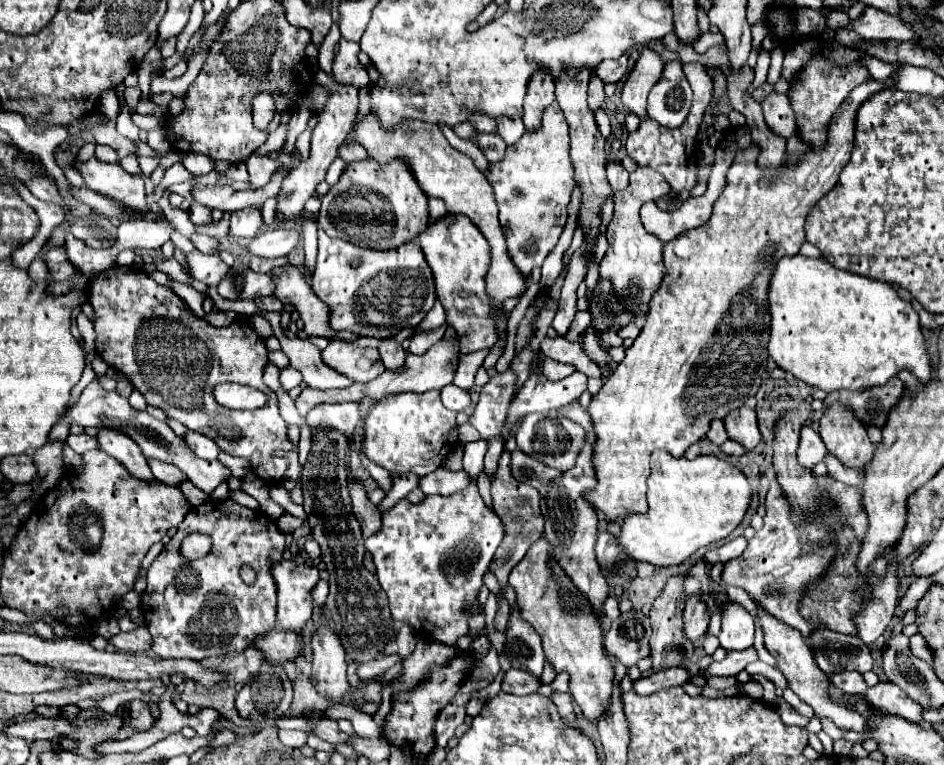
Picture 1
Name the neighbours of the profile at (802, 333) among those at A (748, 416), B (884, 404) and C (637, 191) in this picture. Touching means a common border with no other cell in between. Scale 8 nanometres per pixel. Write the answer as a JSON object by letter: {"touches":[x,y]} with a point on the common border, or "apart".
{"A":"apart","B":{"touches":[863,388]},"C":"apart"}

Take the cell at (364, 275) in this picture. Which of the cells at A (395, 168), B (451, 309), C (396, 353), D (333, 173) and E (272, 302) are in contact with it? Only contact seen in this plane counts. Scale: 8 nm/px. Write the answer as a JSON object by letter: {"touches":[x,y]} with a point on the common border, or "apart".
{"A":{"touches":[361,244]},"B":{"touches":[428,266]},"C":{"touches":[386,336]},"D":"apart","E":"apart"}

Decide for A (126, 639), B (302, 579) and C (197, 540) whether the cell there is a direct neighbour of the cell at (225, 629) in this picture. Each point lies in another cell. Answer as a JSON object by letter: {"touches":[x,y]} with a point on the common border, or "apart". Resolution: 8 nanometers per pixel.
{"A":{"touches":[150,636]},"B":{"touches":[275,587]},"C":{"touches":[201,556]}}

